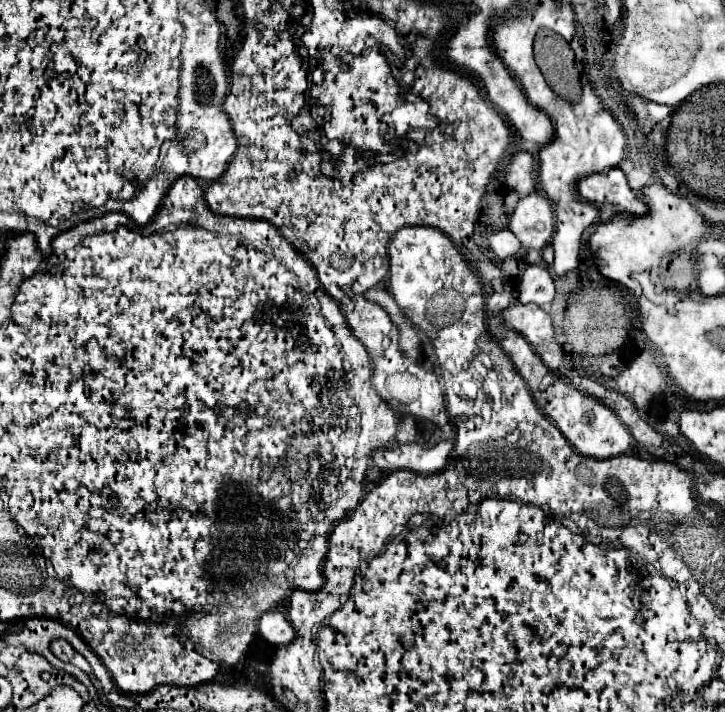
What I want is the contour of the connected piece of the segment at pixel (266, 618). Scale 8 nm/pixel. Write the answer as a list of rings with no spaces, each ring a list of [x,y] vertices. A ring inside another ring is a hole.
[[[265,613],[259,621],[259,633],[275,647],[289,645],[295,639],[293,625],[281,613]]]

